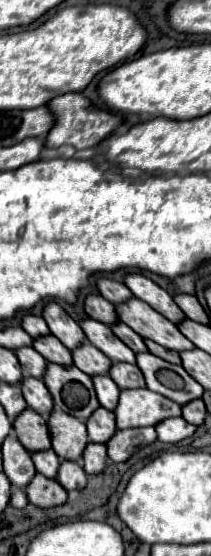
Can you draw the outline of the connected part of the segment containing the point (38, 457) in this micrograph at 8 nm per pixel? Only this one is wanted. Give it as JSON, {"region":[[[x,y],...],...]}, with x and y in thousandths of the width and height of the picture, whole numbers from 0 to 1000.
{"region":[[[218,809],[199,817],[152,817],[152,827],[161,827],[161,838],[180,849],[199,849],[199,856],[218,860],[265,860],[275,853],[275,838],[284,838],[284,824],[275,817],[256,817],[256,809]]]}

